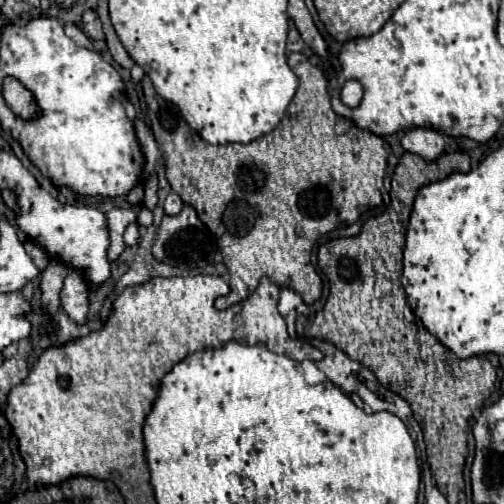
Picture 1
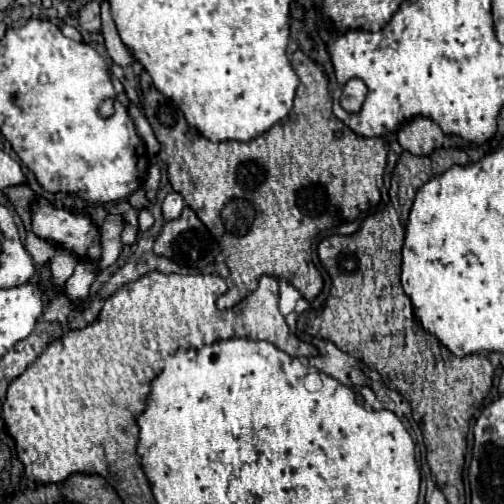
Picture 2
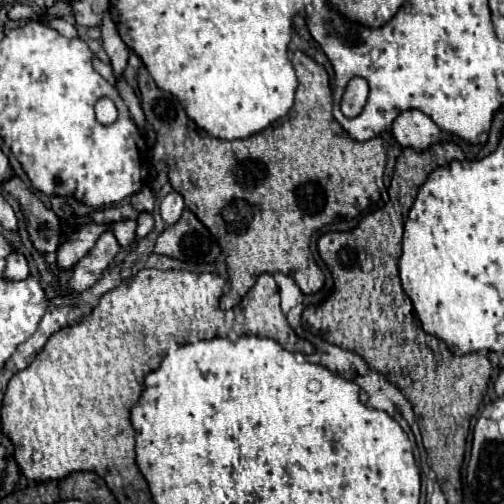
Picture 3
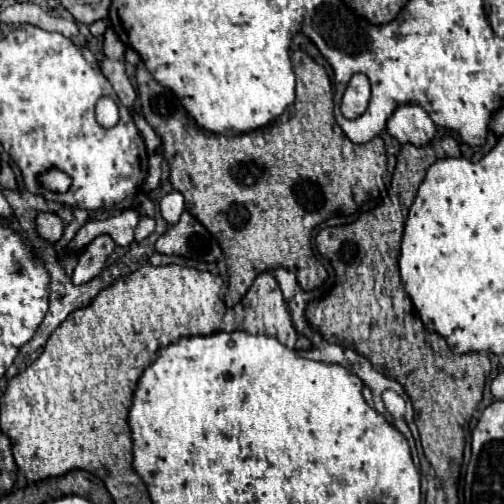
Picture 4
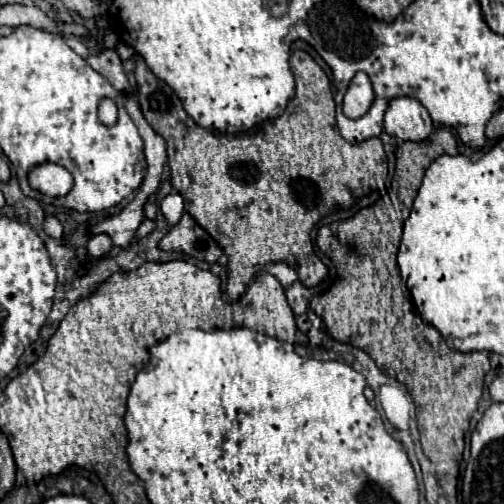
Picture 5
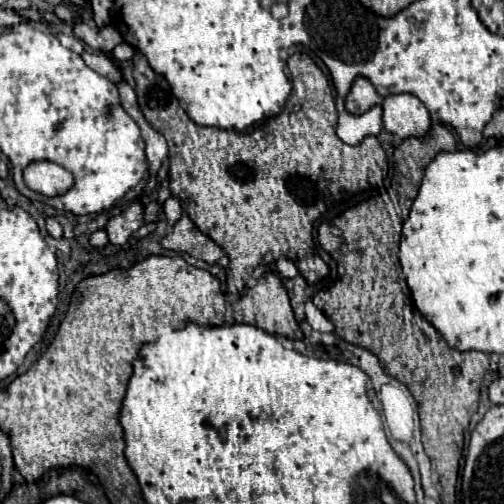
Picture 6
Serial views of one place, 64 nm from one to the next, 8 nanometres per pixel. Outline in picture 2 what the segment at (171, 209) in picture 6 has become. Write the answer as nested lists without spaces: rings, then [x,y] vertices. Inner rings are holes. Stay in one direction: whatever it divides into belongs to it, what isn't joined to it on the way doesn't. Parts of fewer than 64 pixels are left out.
[[[170,192],[162,204],[162,212],[164,212],[164,220],[174,220],[176,216],[180,216],[184,208],[184,200],[178,192]]]

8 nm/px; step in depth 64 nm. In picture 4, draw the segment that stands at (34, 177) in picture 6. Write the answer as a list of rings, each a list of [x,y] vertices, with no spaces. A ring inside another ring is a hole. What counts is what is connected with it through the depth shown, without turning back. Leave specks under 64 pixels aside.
[[[52,168],[46,174],[38,176],[38,181],[44,188],[58,193],[66,192],[70,188],[70,182],[72,182],[64,172],[60,172],[56,168]]]

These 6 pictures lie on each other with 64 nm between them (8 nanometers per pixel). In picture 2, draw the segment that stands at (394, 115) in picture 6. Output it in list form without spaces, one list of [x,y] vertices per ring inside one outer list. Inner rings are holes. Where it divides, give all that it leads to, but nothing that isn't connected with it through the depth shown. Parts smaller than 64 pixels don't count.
[[[414,118],[398,130],[398,142],[416,156],[430,156],[444,142],[444,132],[428,118]]]

